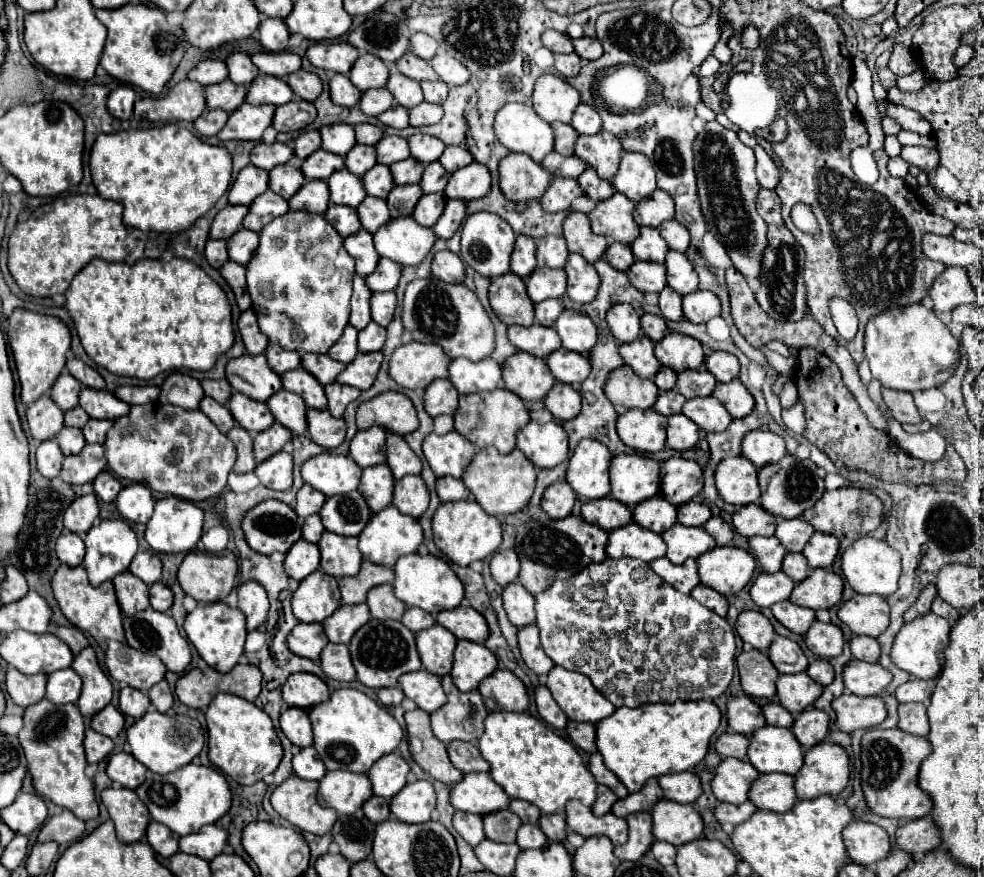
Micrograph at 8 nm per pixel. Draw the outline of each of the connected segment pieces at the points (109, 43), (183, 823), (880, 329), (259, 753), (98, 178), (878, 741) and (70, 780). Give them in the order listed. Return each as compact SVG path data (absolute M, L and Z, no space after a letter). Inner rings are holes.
M128 3L112 11L100 9L96 11L96 17L108 29L108 37L100 57L100 65L106 69L106 73L126 85L136 85L146 93L160 95L186 53L188 37L184 29L180 25L170 25L162 9L142 3Z
M188 763L168 775L148 773L144 785L140 785L136 793L148 807L154 821L166 825L178 835L198 833L204 825L216 823L220 817L228 813L232 803L232 793L224 775L212 767L194 765L194 763Z
M912 303L908 307L892 307L882 311L880 315L874 315L866 323L866 333L864 333L864 351L866 359L870 363L872 377L882 383L882 387L888 389L898 389L898 391L922 391L930 387L938 387L944 381L948 381L958 363L960 363L960 343L958 339L950 333L950 329L936 317L936 313L922 303Z
M220 693L214 697L206 711L206 727L210 761L236 783L254 785L264 775L276 771L282 759L282 743L270 715L260 711L254 703L238 695Z
M166 123L164 127L152 127L152 129L130 129L130 131L118 131L118 133L102 133L98 135L92 151L90 151L90 171L92 171L92 181L98 189L98 195L104 197L104 199L116 199L118 203L122 203L124 207L124 223L126 225L132 225L132 227L138 227L138 229L144 229L144 231L172 231L172 233L178 233L178 231L184 231L188 229L196 219L200 219L202 215L206 215L214 203L224 195L224 191L228 189L230 185L230 179L232 179L232 157L230 153L224 149L224 147L218 147L218 145L208 145L204 141L200 141L196 135L192 135L188 129L180 127L178 123Z
M870 729L862 737L862 789L870 811L882 817L896 819L920 819L926 817L934 803L932 797L920 789L918 773L922 761L932 753L932 745L926 737L894 729Z
M42 699L26 707L24 727L18 733L18 739L26 753L28 771L34 779L36 793L56 805L70 809L76 817L88 821L98 817L98 803L94 799L94 783L84 775L84 731L86 723L76 705L54 705L48 699Z

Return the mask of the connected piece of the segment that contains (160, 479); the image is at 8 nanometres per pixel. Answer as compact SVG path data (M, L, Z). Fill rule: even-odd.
M158 401L136 405L128 415L116 419L104 445L108 469L118 477L186 501L218 497L226 489L228 473L236 463L232 441L220 433L204 413L162 405ZM188 495L196 499L188 499Z

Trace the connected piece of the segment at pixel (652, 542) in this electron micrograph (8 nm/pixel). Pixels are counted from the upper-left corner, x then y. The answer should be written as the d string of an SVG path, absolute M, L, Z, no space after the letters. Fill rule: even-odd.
M632 521L630 525L610 531L606 553L608 557L614 557L614 559L632 557L632 559L650 563L666 555L666 545L664 545L662 535L652 533Z

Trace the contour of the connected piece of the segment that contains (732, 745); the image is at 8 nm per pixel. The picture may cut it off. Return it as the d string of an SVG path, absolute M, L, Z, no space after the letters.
M724 733L716 741L716 751L720 757L734 757L744 761L746 751L748 751L748 737L738 735L738 733Z

